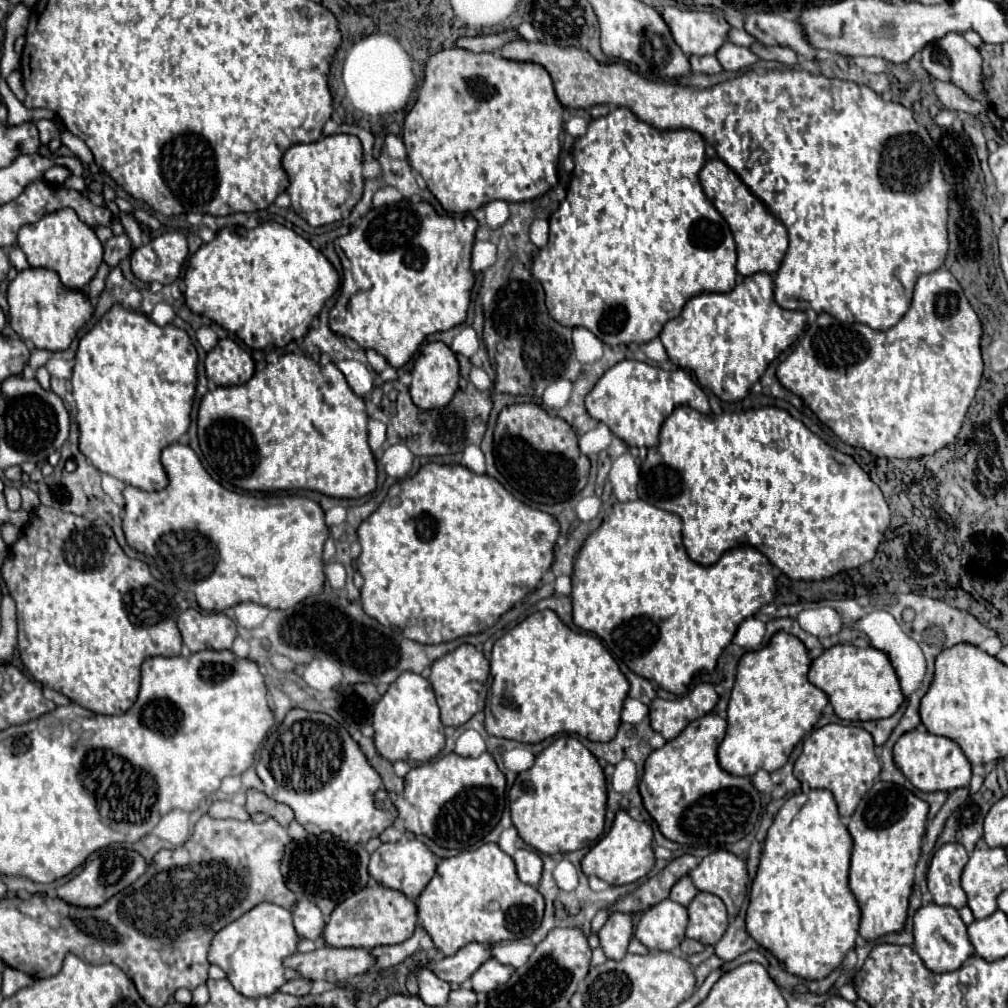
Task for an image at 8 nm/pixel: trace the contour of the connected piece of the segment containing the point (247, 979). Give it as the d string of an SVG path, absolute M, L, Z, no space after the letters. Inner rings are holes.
M259 903L213 937L209 961L227 973L227 979L237 993L243 993L245 997L267 997L277 993L287 981L299 977L295 969L283 965L283 959L297 951L299 939L301 937L295 933L289 909L275 903Z

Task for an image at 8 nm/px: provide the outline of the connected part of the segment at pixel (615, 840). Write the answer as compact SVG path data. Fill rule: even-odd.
M619 811L611 831L597 841L597 845L583 857L581 869L585 875L597 875L611 885L627 885L645 877L655 865L653 855L653 829L645 821L635 821L627 811Z

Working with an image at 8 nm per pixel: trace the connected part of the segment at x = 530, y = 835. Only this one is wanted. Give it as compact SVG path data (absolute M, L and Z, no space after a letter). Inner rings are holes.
M559 737L547 749L543 749L535 765L525 773L517 775L515 785L511 787L511 819L519 837L533 849L543 855L569 853L593 845L605 827L605 807L607 807L607 781L603 767L595 755L575 737Z

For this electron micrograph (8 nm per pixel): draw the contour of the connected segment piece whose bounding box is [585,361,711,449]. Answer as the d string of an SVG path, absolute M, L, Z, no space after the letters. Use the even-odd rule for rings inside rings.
M619 361L597 381L585 399L587 411L593 419L605 423L613 435L623 439L629 447L659 445L659 429L663 421L679 405L691 405L699 413L709 413L709 401L703 389L691 379L685 369L663 371L641 361Z

